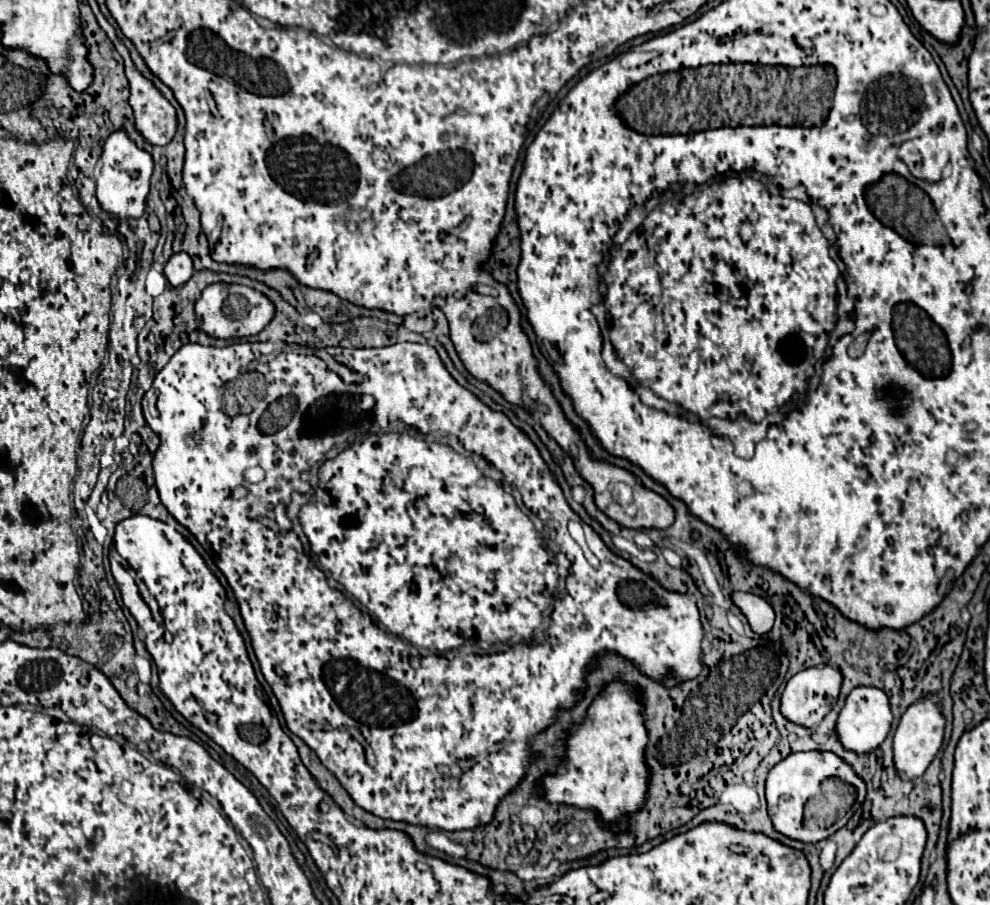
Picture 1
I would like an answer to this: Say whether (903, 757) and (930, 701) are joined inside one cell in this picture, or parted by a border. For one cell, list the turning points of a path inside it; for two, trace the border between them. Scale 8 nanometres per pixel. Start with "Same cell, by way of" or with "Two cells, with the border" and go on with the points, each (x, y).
Same cell, by way of (921, 731)

